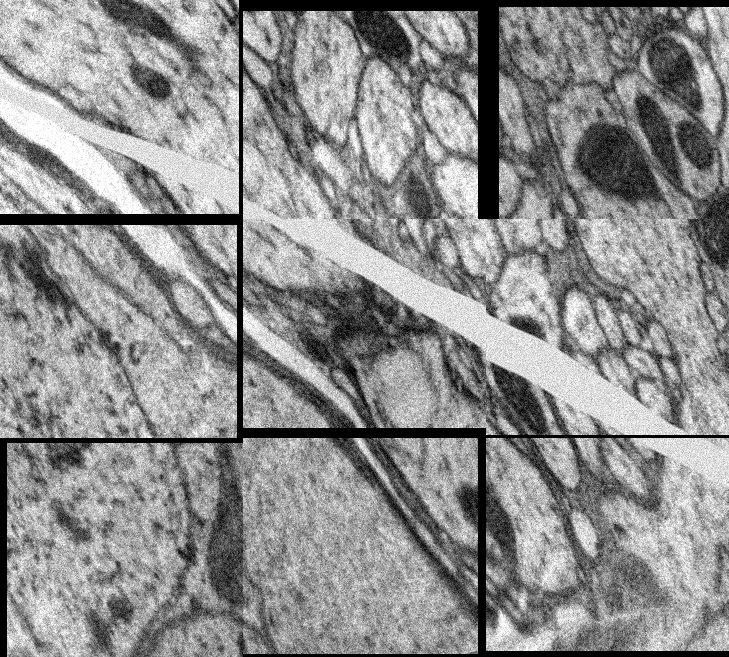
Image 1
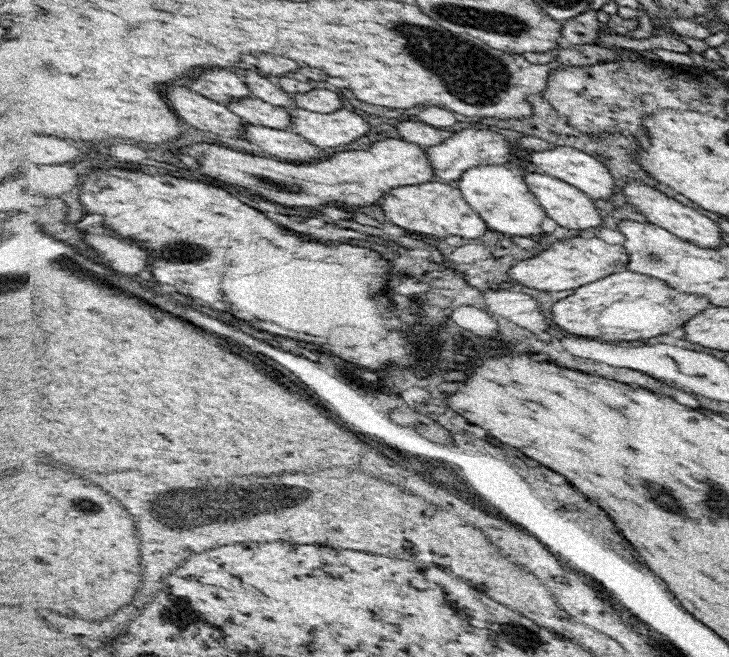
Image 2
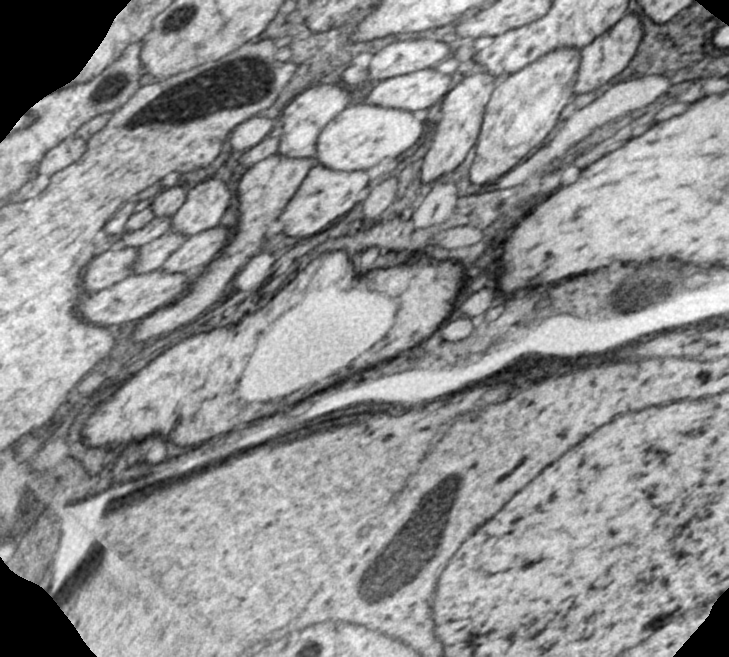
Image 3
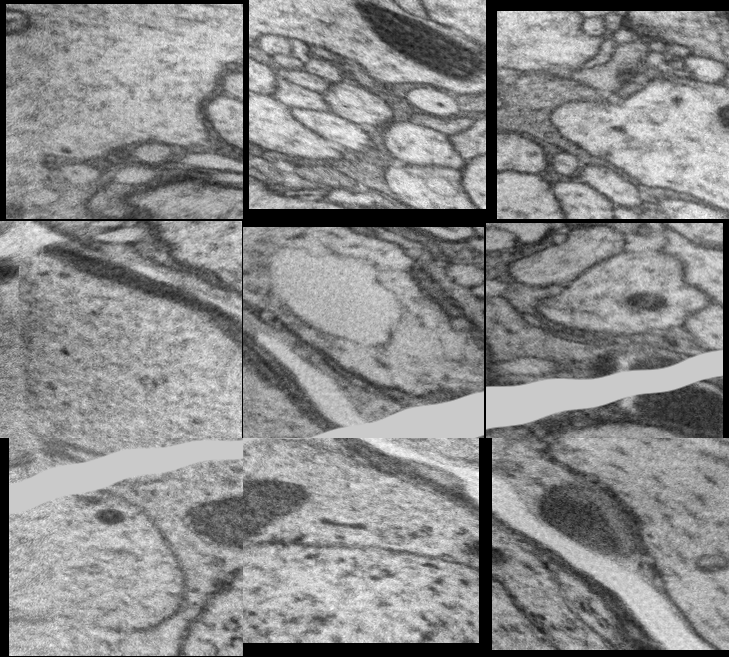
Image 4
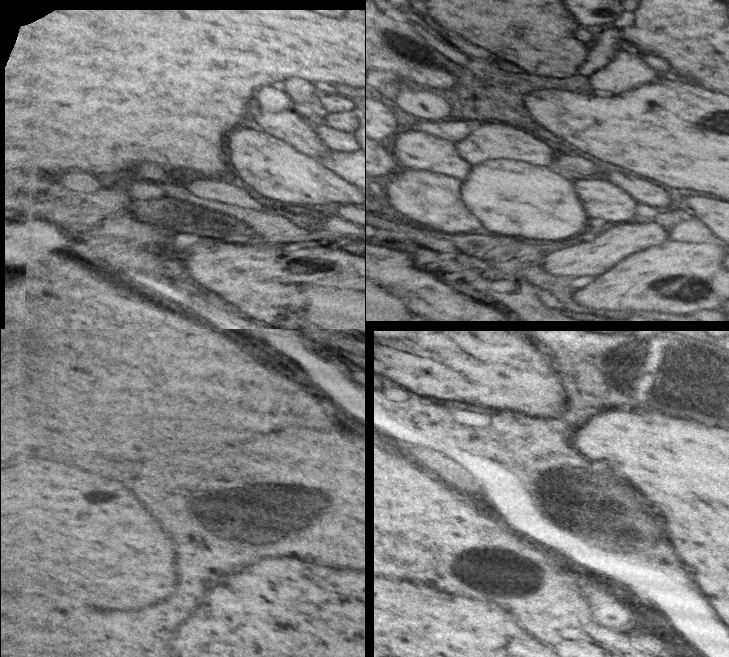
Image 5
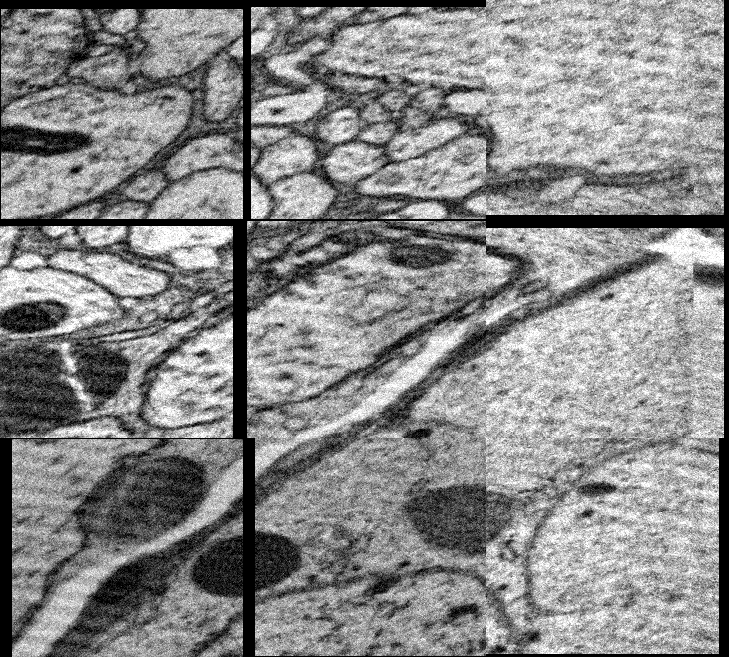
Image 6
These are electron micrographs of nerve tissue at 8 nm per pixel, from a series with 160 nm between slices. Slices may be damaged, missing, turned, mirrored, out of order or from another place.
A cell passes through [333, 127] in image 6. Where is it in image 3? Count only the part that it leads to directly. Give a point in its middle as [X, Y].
[206, 203]

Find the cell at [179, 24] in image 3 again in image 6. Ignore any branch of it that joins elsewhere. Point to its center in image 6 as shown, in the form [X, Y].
[187, 15]

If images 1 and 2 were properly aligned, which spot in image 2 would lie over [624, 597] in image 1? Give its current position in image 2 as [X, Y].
[47, 122]

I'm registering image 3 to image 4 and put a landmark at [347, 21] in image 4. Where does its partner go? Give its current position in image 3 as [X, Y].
[146, 141]

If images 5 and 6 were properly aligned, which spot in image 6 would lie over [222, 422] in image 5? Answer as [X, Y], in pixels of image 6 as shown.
[499, 429]

